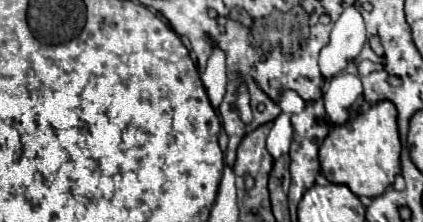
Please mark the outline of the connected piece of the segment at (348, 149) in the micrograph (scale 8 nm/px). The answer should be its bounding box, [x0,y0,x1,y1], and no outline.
[320,100,400,196]

